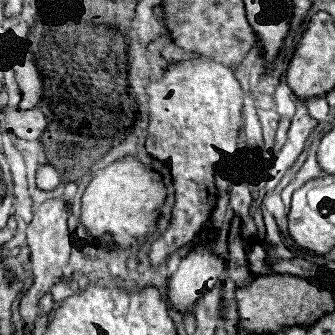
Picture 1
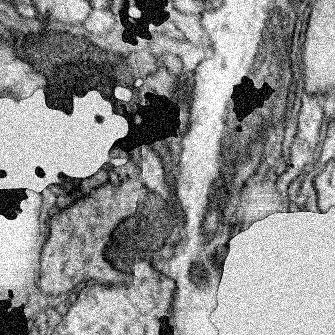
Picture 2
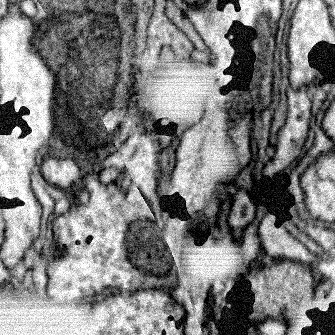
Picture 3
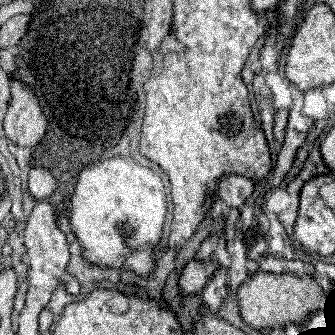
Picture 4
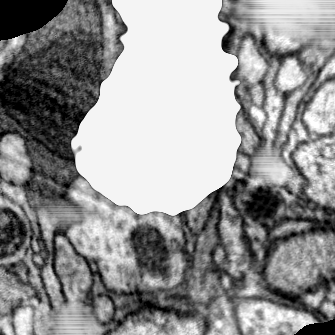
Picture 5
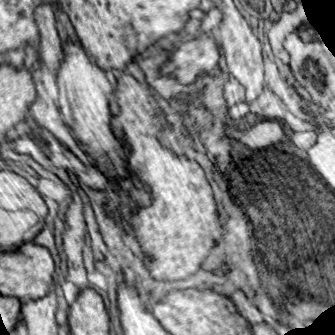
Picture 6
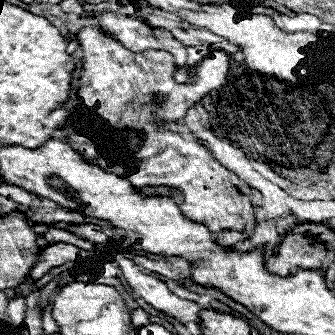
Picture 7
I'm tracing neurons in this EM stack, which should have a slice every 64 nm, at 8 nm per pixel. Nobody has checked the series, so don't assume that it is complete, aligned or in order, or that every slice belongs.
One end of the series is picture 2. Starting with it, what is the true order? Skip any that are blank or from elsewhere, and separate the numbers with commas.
2, 3, 7, 6, 1, 4, 5

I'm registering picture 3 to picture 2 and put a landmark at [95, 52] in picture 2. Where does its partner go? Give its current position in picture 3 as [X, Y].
[96, 7]

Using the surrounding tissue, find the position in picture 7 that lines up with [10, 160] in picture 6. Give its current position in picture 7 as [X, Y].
[60, 271]

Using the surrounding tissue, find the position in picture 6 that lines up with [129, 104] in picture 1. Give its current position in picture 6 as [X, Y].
[240, 201]

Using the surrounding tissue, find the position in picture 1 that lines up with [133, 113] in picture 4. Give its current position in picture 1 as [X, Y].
[139, 113]

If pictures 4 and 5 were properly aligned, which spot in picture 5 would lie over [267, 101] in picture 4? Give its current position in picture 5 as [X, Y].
[246, 80]

